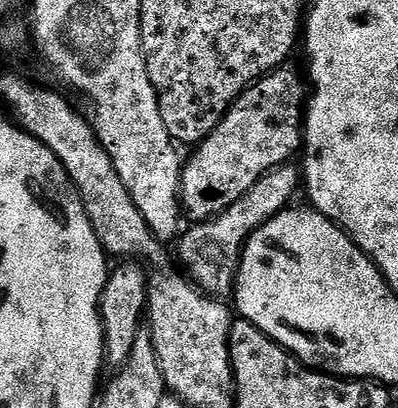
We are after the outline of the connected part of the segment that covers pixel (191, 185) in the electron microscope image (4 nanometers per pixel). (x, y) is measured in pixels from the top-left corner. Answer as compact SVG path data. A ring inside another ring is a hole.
M280 66L249 85L232 102L218 126L194 149L196 152L188 160L186 157L183 164L183 181L179 183L179 190L183 211L192 221L206 222L229 210L229 206L233 206L237 198L245 198L245 194L253 190L253 182L260 180L271 169L294 161L295 151L304 147L305 109L309 103L309 88L305 83L304 73L299 73L291 67Z

